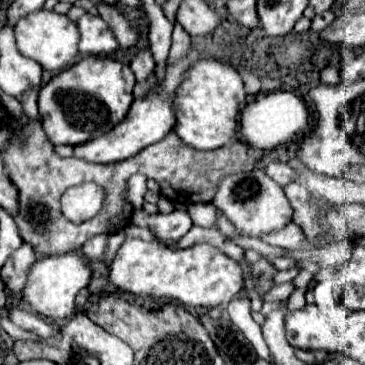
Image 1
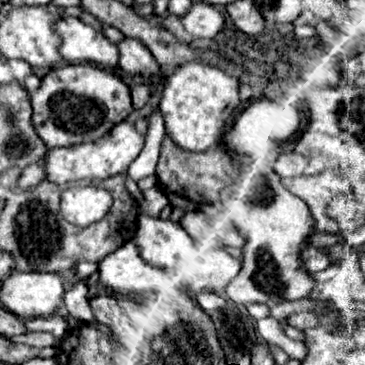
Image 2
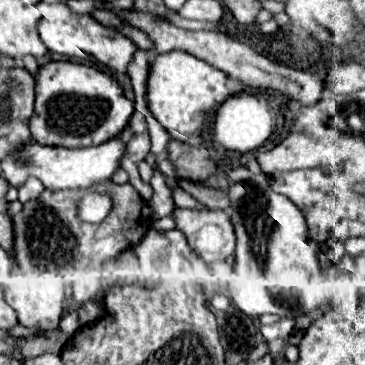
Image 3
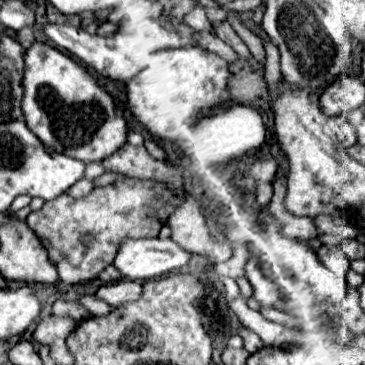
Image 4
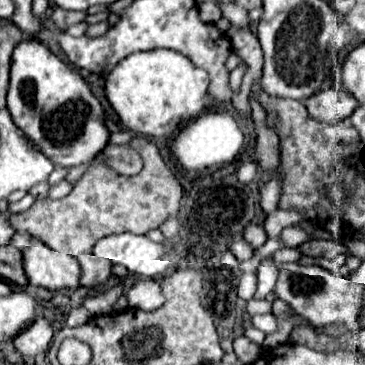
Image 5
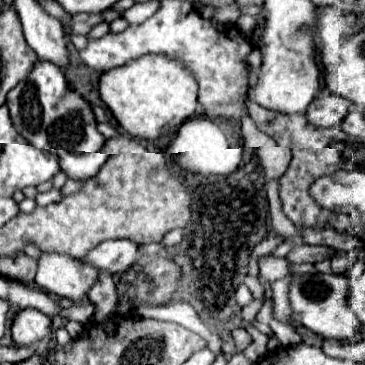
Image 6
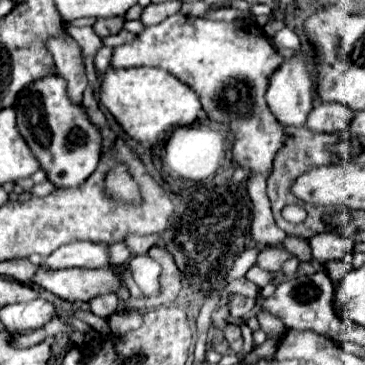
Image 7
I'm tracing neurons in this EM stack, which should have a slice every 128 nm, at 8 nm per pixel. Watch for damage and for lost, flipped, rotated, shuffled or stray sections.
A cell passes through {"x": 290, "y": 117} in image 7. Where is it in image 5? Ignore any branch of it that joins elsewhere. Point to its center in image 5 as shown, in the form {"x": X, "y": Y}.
{"x": 295, "y": 58}

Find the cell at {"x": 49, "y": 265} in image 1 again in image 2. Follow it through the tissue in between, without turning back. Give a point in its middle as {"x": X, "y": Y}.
{"x": 27, "y": 294}

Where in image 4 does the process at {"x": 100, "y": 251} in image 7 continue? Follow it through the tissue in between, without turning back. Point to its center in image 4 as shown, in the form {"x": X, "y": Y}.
{"x": 141, "y": 260}

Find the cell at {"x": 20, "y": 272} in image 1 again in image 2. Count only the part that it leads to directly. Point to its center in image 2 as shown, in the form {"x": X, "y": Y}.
{"x": 0, "y": 264}

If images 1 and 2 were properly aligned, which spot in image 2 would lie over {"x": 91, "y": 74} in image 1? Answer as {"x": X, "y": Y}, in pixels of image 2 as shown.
{"x": 88, "y": 79}

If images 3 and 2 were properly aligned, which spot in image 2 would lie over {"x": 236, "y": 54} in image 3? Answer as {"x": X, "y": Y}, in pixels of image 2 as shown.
{"x": 243, "y": 63}

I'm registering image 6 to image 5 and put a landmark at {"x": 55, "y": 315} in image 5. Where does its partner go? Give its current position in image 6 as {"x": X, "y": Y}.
{"x": 53, "y": 315}

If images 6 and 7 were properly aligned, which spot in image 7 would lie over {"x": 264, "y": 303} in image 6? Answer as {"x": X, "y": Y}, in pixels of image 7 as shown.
{"x": 257, "y": 302}

